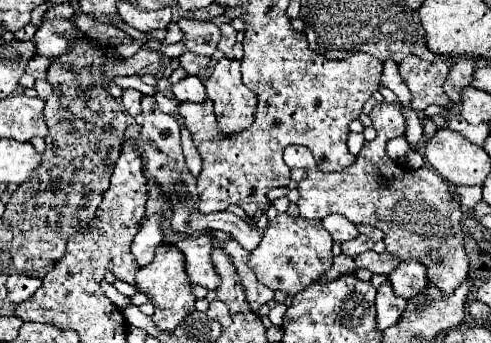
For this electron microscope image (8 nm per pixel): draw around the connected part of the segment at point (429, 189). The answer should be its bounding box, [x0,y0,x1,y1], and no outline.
[284,103,468,295]

